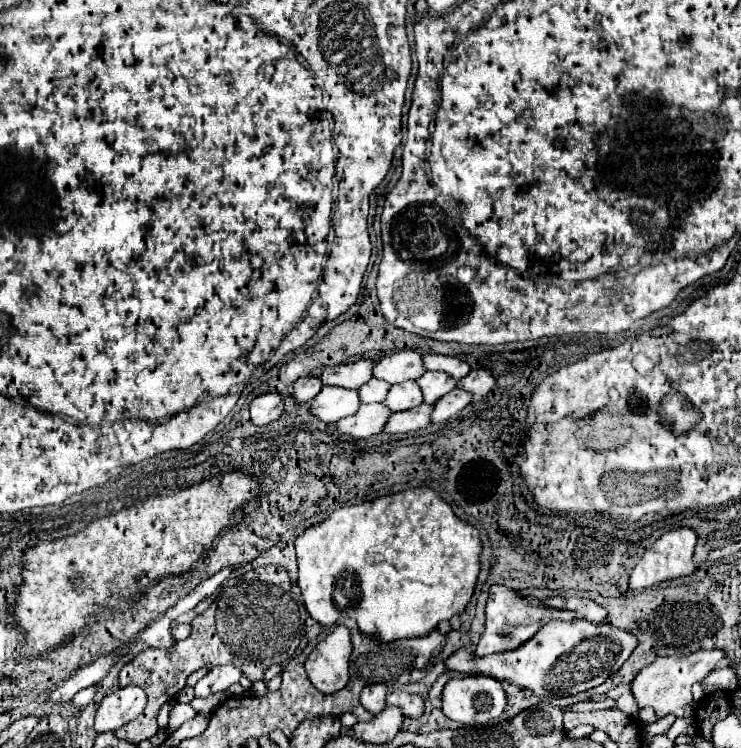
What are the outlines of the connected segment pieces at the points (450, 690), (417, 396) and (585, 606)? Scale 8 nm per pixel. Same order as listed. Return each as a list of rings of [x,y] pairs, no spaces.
[[[454,676],[442,692],[442,712],[460,726],[474,726],[496,720],[506,706],[506,692],[492,676]]]
[[[414,380],[394,384],[388,392],[388,398],[386,398],[386,404],[390,406],[392,412],[402,412],[402,410],[416,408],[422,402],[424,402],[424,396],[420,392],[420,386]]]
[[[548,598],[548,600],[544,600],[544,604],[552,606],[552,608],[574,610],[574,612],[578,612],[580,618],[592,620],[592,622],[604,622],[607,616],[607,611],[590,598]]]

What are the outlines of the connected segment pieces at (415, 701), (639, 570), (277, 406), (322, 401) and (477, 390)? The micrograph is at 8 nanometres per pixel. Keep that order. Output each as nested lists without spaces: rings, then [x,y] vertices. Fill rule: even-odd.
[[[396,690],[396,692],[388,694],[386,704],[402,708],[404,716],[408,716],[408,718],[420,718],[424,714],[424,700],[422,700],[420,694],[410,694],[410,692],[404,692],[404,690]]]
[[[676,528],[670,530],[666,534],[662,534],[646,552],[644,556],[638,560],[638,564],[634,566],[632,574],[630,574],[630,588],[632,590],[640,590],[640,588],[648,588],[654,586],[658,582],[670,580],[670,578],[678,578],[678,576],[688,576],[696,570],[692,554],[694,554],[694,544],[696,544],[696,532],[692,528]]]
[[[262,394],[250,404],[250,420],[256,426],[270,424],[278,420],[284,412],[284,398],[280,394]]]
[[[324,386],[322,392],[310,402],[310,408],[312,414],[318,416],[322,422],[332,424],[356,412],[356,408],[360,408],[360,396],[358,390]]]
[[[472,370],[464,380],[458,382],[458,388],[472,392],[476,398],[482,398],[494,388],[494,384],[496,380],[488,370]]]

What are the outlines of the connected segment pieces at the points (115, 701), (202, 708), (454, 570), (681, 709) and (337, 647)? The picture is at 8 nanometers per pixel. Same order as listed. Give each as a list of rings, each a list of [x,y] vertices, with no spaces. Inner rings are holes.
[[[138,686],[118,688],[116,692],[108,694],[96,714],[96,732],[114,732],[126,722],[134,720],[144,710],[146,692]]]
[[[216,692],[216,694],[210,694],[208,698],[194,698],[190,704],[196,712],[200,714],[208,714],[212,712],[216,706],[220,706],[220,702],[226,698],[226,692]]]
[[[428,486],[408,488],[358,506],[342,506],[326,520],[304,530],[296,540],[300,590],[310,616],[324,626],[334,626],[340,618],[350,616],[364,634],[386,642],[424,636],[438,622],[464,612],[480,574],[480,552],[480,532],[462,522],[450,504]]]
[[[718,648],[712,650],[698,650],[682,656],[668,656],[668,658],[656,658],[650,666],[642,668],[640,674],[632,682],[632,694],[640,708],[652,706],[656,710],[658,720],[674,712],[676,716],[694,716],[694,700],[692,700],[692,686],[696,682],[702,682],[716,664],[724,658],[724,652]]]
[[[338,626],[310,652],[306,660],[310,682],[326,694],[342,690],[350,680],[350,656],[350,630],[346,626]]]

